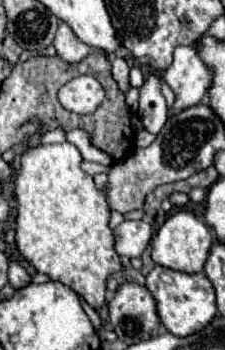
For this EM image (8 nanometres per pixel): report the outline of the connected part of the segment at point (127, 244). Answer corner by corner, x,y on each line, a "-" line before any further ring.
124,221
114,229
114,249
120,257
140,257
146,249
146,245
152,239
152,227
150,223
142,221

